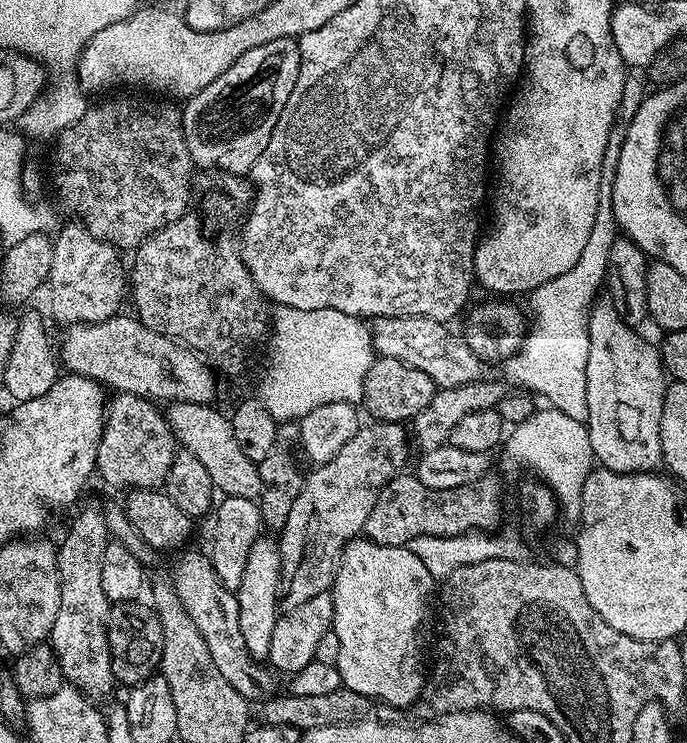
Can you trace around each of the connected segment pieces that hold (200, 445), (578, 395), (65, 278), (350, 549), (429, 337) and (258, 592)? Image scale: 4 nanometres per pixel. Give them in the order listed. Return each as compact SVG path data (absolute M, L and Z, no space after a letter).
M186 400L169 403L166 419L177 445L190 450L190 454L194 454L194 458L198 458L198 462L206 466L206 474L210 474L213 489L217 493L259 501L263 490L262 478L259 477L257 464L246 458L246 454L242 454L238 447L231 419L220 420L220 412L212 404L195 404Z
M614 134L606 142L606 154L602 158L598 214L594 230L590 230L590 242L586 242L586 250L582 250L582 258L578 258L578 262L569 272L558 274L558 278L550 278L550 282L538 286L535 292L527 297L530 323L526 328L524 342L519 352L515 356L509 356L502 364L505 372L503 375L511 385L518 384L519 389L540 398L545 396L548 399L545 401L551 407L562 410L562 414L570 414L570 418L575 420L588 419L586 410L586 362L590 354L588 309L605 287L610 246L614 246L618 238L612 209L612 191L618 154L622 154L623 141L623 135Z
M71 222L52 240L54 262L50 266L47 283L52 284L52 316L63 326L97 324L121 311L120 303L126 300L126 264L120 261L121 253L113 244L107 244L90 234L79 222Z
M357 538L344 547L344 557L336 567L336 581L330 589L334 606L332 630L339 639L335 666L343 687L395 708L410 708L416 703L426 679L424 623L428 620L428 603L434 600L432 583L434 577L430 570L426 570L421 559L412 554L407 546L391 548L367 538Z
M377 316L371 321L372 346L377 357L398 358L422 374L430 374L437 388L466 386L485 375L485 361L470 350L463 335L451 332L443 320L425 316Z
M261 534L250 549L250 562L246 562L246 574L242 586L236 591L238 602L238 630L242 630L242 642L255 660L267 661L270 641L274 634L276 620L282 615L280 607L280 575L282 574L282 554L280 542L275 535Z

